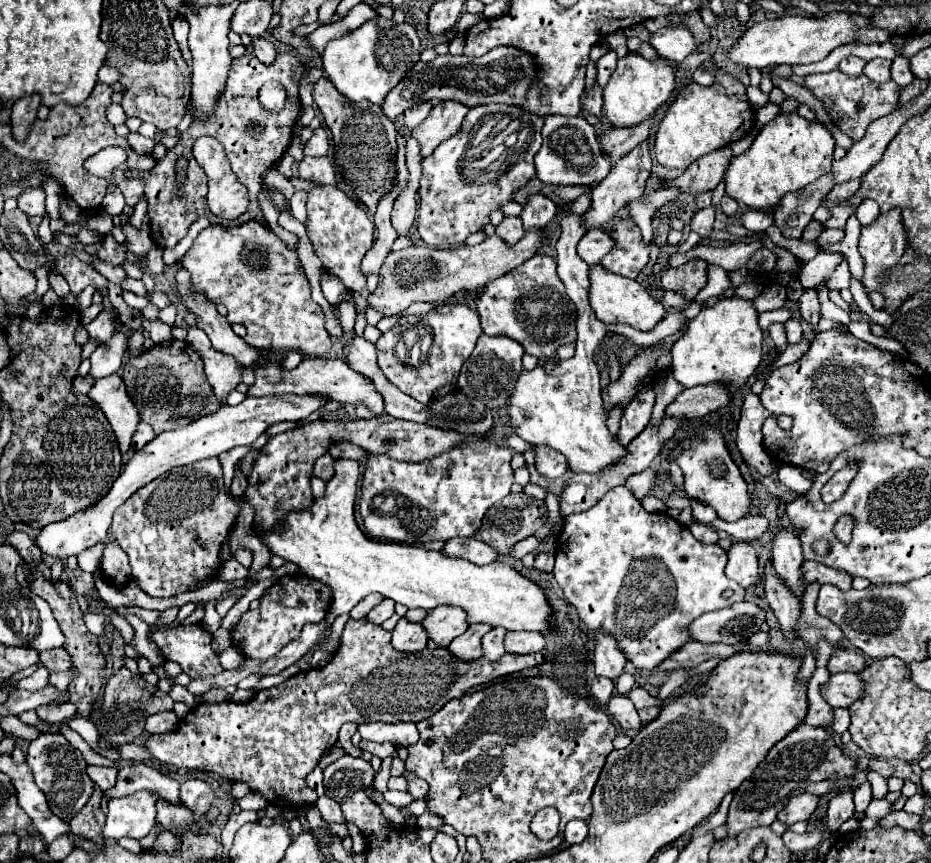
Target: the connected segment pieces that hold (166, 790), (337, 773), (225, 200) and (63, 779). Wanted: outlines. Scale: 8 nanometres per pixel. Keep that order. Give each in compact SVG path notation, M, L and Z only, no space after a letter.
M138 762L138 764L124 764L118 770L118 782L114 788L110 788L106 794L110 798L114 796L126 796L126 794L134 794L138 790L148 790L154 792L158 796L158 800L166 800L170 804L178 804L184 806L180 800L180 792L178 792L178 780L170 778L168 774L162 774L160 770Z
M344 754L324 770L324 794L336 802L352 796L358 790L366 790L374 782L374 770L370 762Z
M210 136L194 143L193 156L208 176L208 206L212 214L234 220L246 212L248 192L230 170L222 144Z
M40 734L36 740L32 740L28 746L26 764L32 770L36 786L44 792L50 810L62 820L70 820L74 814L78 814L92 794L94 782L88 780L88 764L82 752L72 748L62 734Z

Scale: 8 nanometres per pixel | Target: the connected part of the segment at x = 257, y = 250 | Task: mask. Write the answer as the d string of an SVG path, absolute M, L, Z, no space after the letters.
M248 220L234 228L210 224L194 240L192 248L182 258L182 264L190 272L192 292L202 292L212 304L224 304L228 308L228 322L246 326L246 342L250 346L274 350L276 354L298 350L306 356L326 356L330 352L332 336L324 328L322 308L310 298L310 284L304 266L300 264L298 248L286 246L272 228L258 224L258 220Z

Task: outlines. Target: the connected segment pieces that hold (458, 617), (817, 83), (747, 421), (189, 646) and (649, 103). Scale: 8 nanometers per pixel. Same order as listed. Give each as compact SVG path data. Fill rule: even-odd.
M438 606L430 610L420 624L426 628L428 638L434 640L440 648L446 648L456 636L464 634L468 628L466 612L456 606Z
M832 70L828 74L812 74L812 76L806 76L804 78L804 84L806 88L810 88L814 92L814 96L818 96L826 110L830 112L830 116L834 118L834 122L838 124L838 128L850 136L852 140L860 140L864 134L866 134L866 128L870 122L890 114L892 110L896 110L896 104L898 104L898 96L900 96L900 86L894 84L894 80L890 82L884 82L884 84L874 84L870 82L866 76L858 76L856 80L850 80L848 76L844 78L842 72L838 70ZM846 82L856 82L858 88L860 88L860 98L848 98L846 92L844 92L844 84Z
M746 394L736 430L738 432L736 446L742 452L744 460L750 462L760 474L772 474L776 470L774 458L768 454L760 432L760 428L770 415L770 412L763 407L759 396Z
M201 624L180 625L152 634L154 642L166 660L180 664L190 678L214 676L222 672L218 656L212 652L212 634Z
M628 54L618 60L616 70L610 76L610 82L604 88L604 106L602 112L606 120L616 128L632 128L648 118L670 98L674 90L674 68L670 62L648 62L640 54Z

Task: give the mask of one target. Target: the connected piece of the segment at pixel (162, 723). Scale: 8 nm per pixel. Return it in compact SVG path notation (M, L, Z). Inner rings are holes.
M168 710L168 712L160 712L160 714L152 714L148 720L146 720L146 732L148 734L164 734L164 732L170 732L178 726L178 716Z

